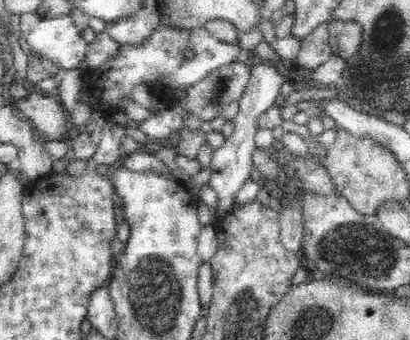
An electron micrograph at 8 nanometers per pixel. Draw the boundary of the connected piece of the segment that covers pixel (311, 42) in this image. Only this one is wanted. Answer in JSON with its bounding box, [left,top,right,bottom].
[295,22,334,71]

